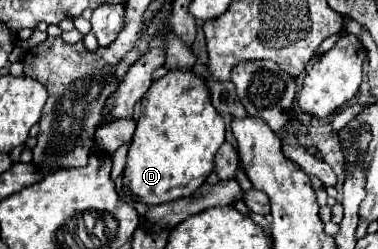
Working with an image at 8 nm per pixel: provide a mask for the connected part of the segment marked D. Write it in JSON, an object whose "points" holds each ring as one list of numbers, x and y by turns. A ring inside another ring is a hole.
{"points":[[191,70,169,72,153,82,143,100,143,114,123,170,125,196,135,196,147,206,191,196,213,172,213,158,223,142,225,122,211,104,205,80]]}

